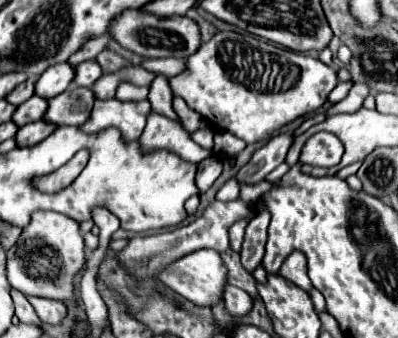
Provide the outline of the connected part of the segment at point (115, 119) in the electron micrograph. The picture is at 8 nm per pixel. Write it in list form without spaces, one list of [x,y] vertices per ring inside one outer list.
[[[118,99],[96,101],[90,113],[90,119],[84,125],[80,125],[80,129],[84,133],[100,133],[108,127],[116,127],[120,129],[124,141],[138,141],[150,111],[152,109],[150,109],[148,99],[144,101],[118,101]]]

